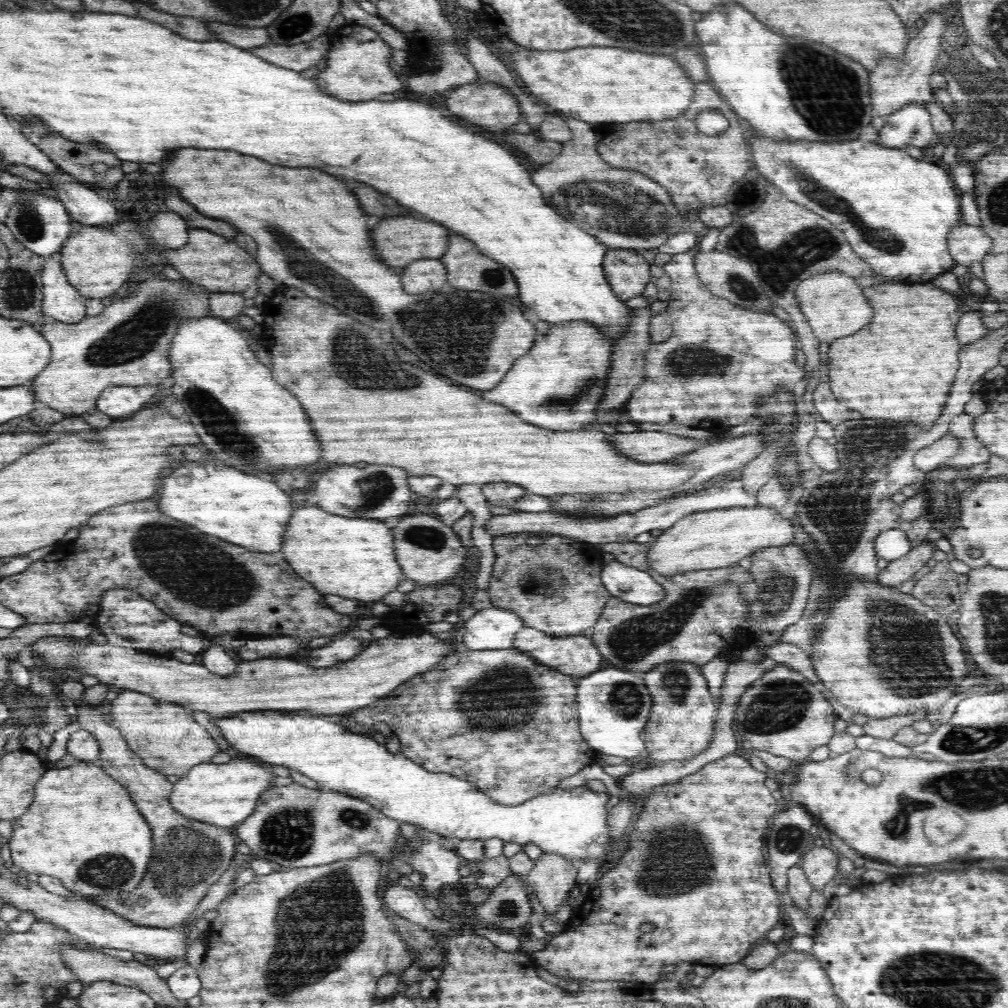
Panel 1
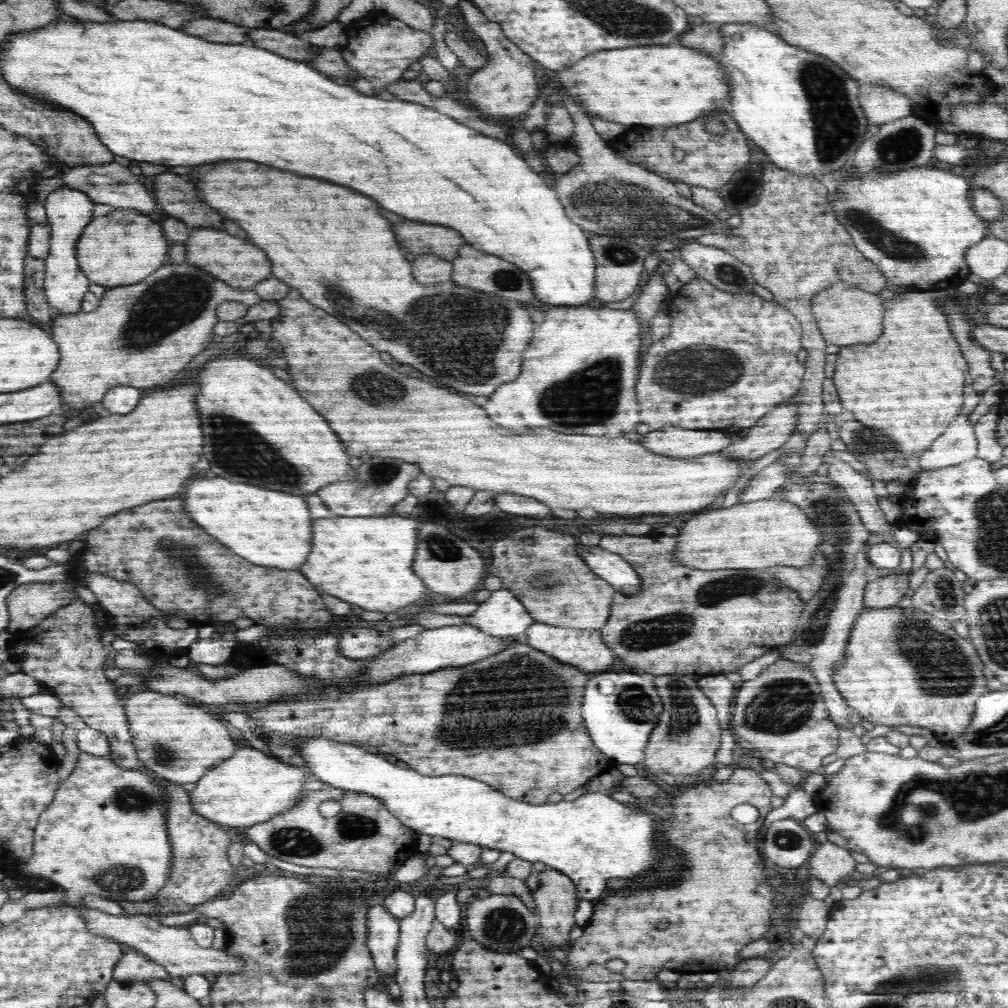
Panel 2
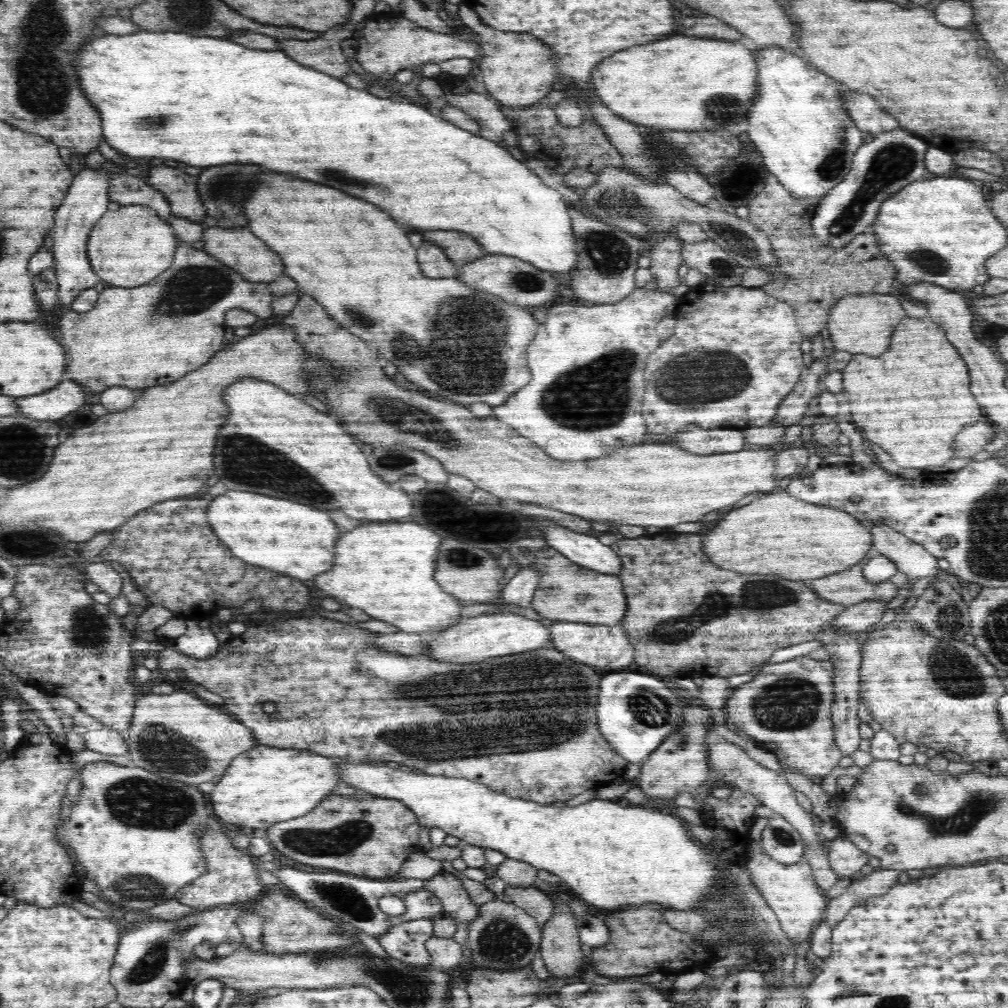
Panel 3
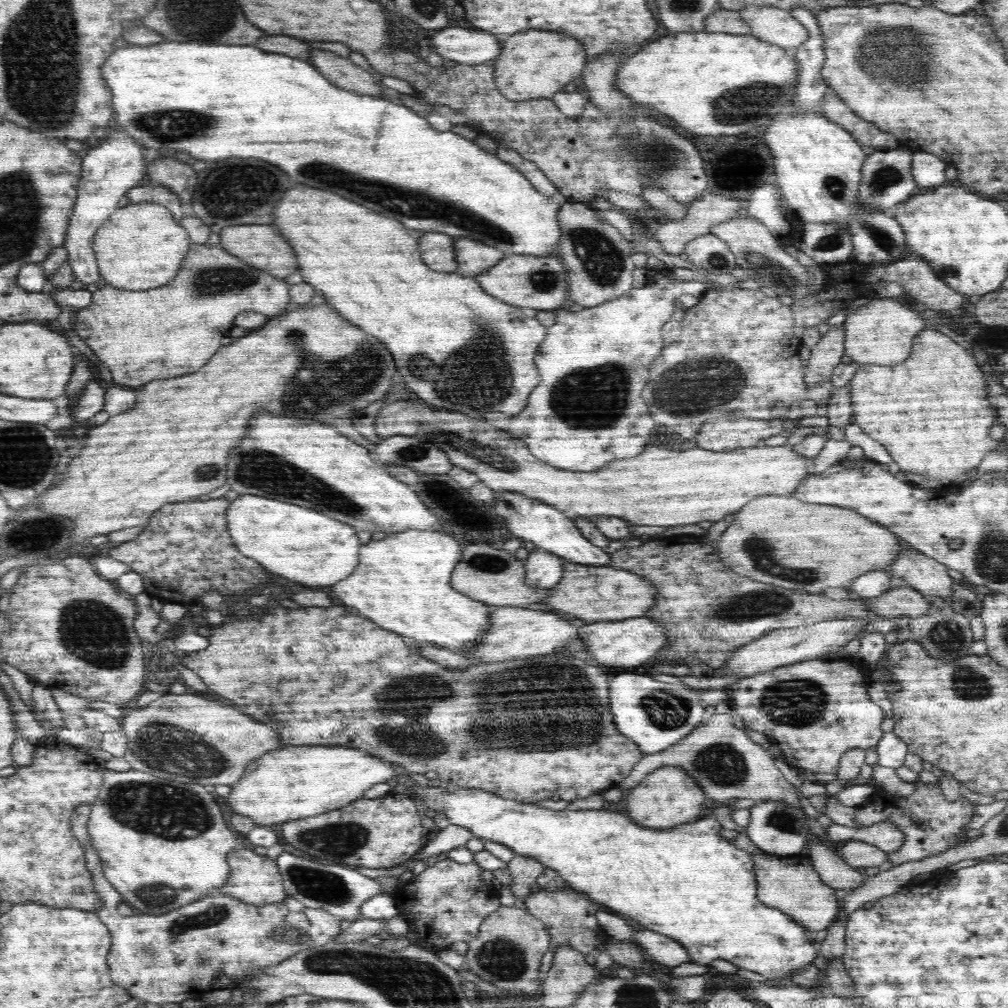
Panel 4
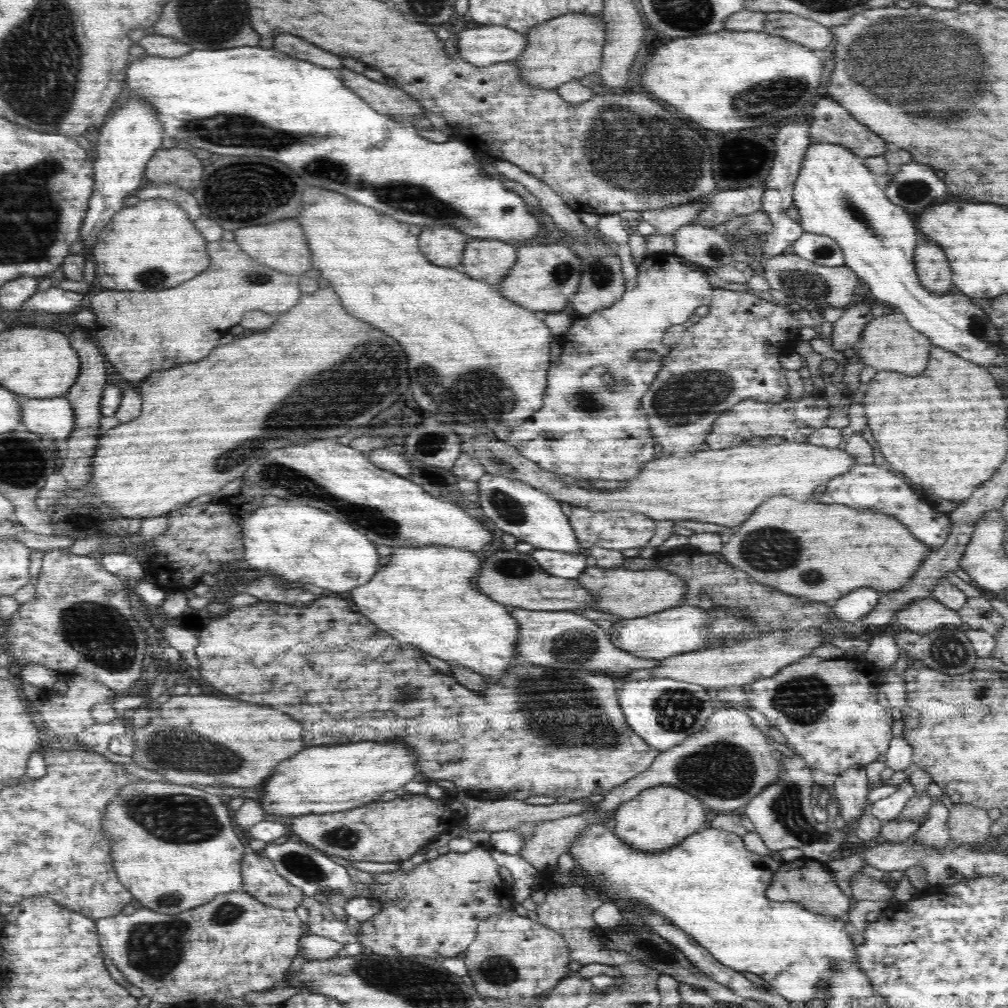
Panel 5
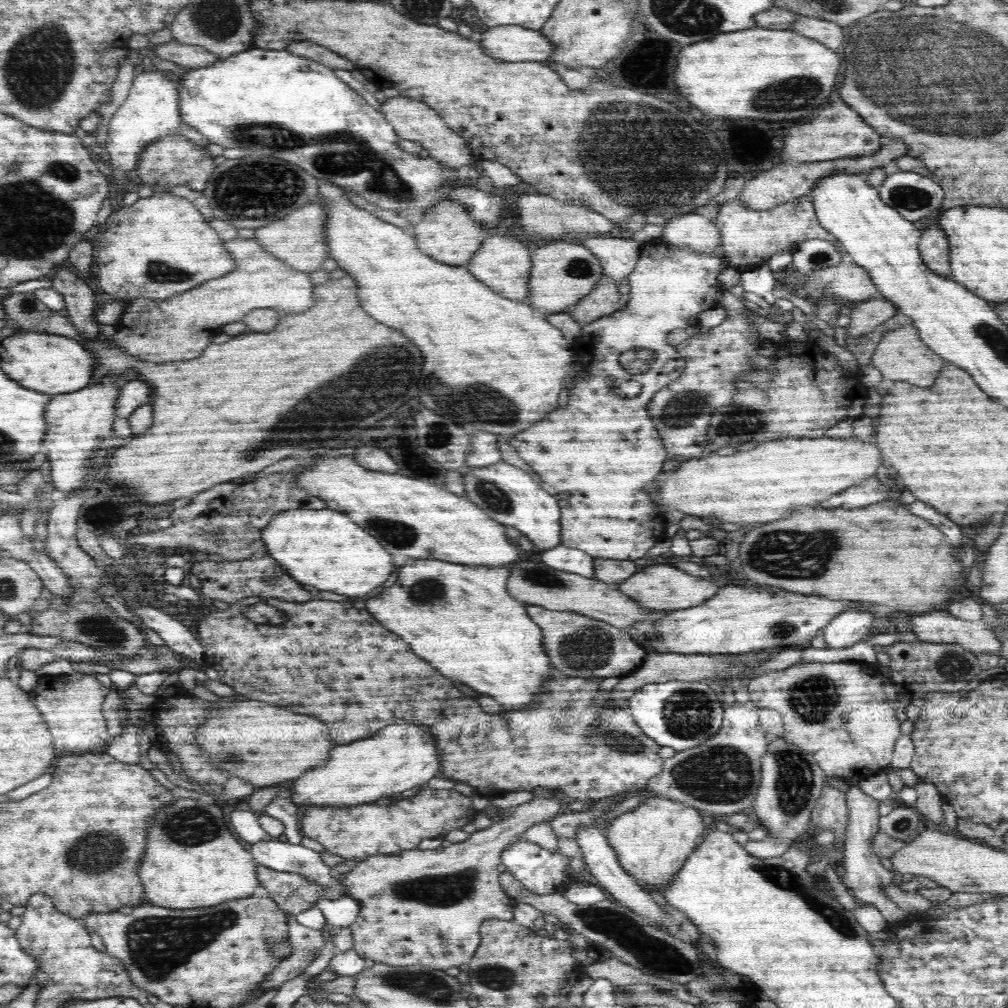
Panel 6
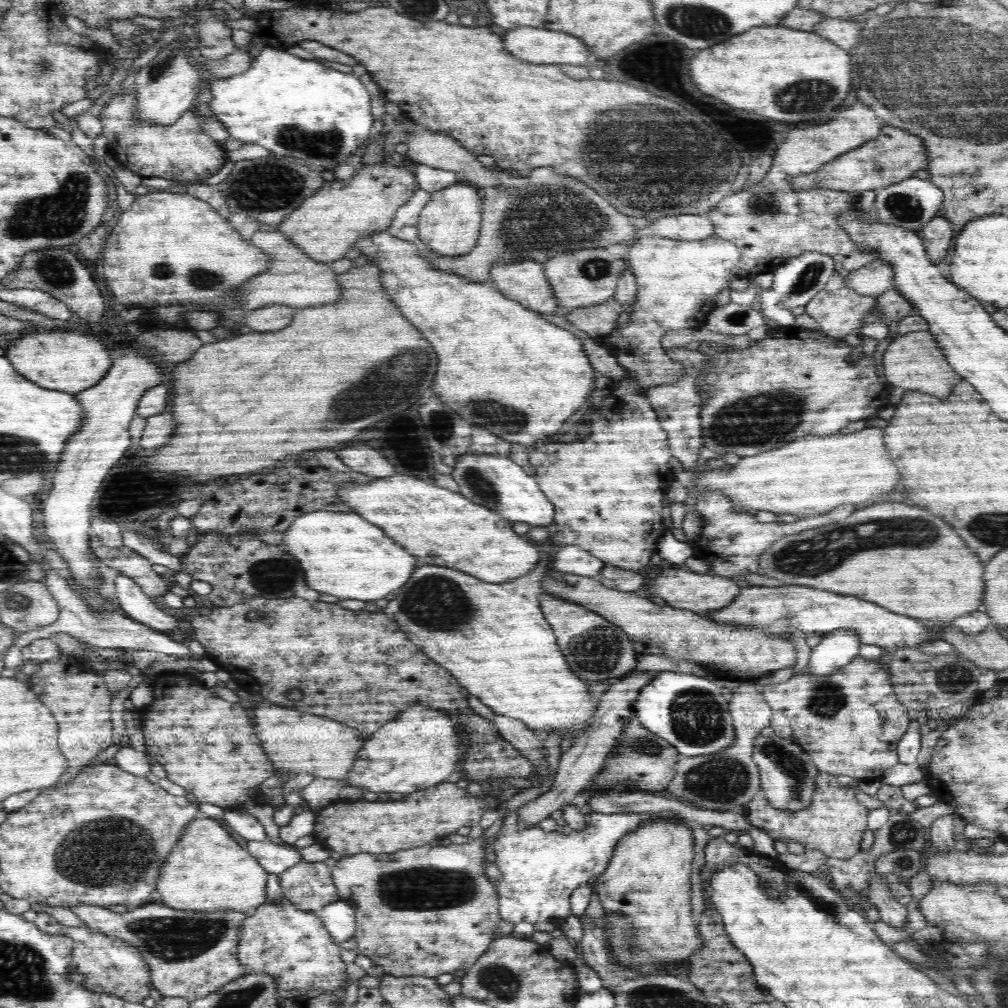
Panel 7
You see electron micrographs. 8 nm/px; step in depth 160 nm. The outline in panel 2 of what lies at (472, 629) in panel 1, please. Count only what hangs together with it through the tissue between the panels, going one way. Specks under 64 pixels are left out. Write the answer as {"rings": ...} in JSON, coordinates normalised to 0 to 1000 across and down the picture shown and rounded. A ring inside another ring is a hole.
{"rings":[[[500,582],[487,588],[488,591],[475,599],[462,618],[498,634],[520,631],[521,625],[530,618],[522,602]]]}

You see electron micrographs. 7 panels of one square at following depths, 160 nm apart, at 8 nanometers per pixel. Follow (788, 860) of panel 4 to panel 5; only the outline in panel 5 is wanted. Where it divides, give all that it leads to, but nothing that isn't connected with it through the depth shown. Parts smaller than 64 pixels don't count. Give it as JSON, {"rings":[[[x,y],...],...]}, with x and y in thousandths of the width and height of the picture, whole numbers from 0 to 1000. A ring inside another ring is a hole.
{"rings":[[[799,849],[779,857],[760,881],[760,890],[767,894],[790,894],[808,906],[825,910],[839,910],[843,903],[843,889],[835,885],[823,863],[817,863],[814,855]]]}

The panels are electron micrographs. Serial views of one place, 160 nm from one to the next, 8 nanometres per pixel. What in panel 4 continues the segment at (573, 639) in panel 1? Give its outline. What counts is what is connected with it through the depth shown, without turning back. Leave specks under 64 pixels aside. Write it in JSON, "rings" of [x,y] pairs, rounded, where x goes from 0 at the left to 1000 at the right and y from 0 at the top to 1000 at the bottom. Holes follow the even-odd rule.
{"rings":[[[643,612],[612,616],[595,616],[573,623],[581,638],[581,652],[593,661],[635,661],[643,659],[661,641],[661,624]]]}

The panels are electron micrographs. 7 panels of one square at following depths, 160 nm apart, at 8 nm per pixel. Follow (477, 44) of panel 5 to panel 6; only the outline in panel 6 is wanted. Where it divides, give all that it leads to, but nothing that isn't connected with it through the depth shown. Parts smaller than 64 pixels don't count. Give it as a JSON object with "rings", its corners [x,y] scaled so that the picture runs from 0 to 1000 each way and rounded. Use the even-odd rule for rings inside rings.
{"rings":[[[514,25],[485,27],[472,37],[482,54],[502,62],[542,63],[550,54],[550,44],[544,37]]]}

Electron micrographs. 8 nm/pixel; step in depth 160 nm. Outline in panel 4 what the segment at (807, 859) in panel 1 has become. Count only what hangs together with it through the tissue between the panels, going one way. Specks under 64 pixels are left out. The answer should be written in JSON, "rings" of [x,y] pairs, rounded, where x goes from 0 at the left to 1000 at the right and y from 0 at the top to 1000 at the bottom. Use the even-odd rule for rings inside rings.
{"rings":[[[842,834],[830,841],[836,853],[846,861],[873,860],[882,855],[881,846],[866,837],[854,834]]]}

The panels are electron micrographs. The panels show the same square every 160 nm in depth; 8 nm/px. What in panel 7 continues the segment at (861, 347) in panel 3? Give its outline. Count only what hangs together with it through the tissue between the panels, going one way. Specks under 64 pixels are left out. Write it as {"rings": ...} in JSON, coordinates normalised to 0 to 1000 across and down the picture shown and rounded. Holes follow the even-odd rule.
{"rings":[[[921,328],[903,329],[889,335],[879,347],[875,361],[877,373],[883,381],[899,387],[913,387],[931,395],[940,395],[944,385],[954,379],[954,373],[944,365],[928,334]]]}

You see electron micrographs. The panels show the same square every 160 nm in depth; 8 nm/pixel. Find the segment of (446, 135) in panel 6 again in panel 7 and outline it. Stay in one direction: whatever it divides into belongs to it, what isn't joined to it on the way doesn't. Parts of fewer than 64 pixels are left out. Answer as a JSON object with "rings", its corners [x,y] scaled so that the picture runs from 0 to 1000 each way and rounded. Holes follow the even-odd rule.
{"rings":[[[399,112],[397,113],[398,117],[394,120],[391,129],[388,129],[387,132],[382,135],[382,145],[384,145],[384,151],[387,151],[392,144],[396,141],[402,141],[405,144],[404,155],[412,162],[422,163],[423,165],[429,165],[431,167],[437,167],[438,169],[446,169],[448,171],[453,171],[458,174],[459,180],[469,183],[477,189],[477,229],[473,238],[473,241],[470,243],[470,246],[466,247],[466,250],[460,252],[460,254],[451,254],[444,255],[442,253],[436,253],[431,249],[419,249],[418,252],[422,252],[422,256],[427,258],[426,264],[429,264],[431,268],[438,268],[438,270],[444,270],[444,272],[454,272],[454,274],[460,274],[462,278],[466,280],[482,280],[487,281],[486,270],[488,270],[488,264],[494,260],[494,258],[500,258],[500,260],[516,260],[516,258],[532,258],[532,260],[542,260],[550,254],[554,254],[554,248],[556,250],[571,250],[571,248],[579,248],[579,246],[602,246],[604,244],[609,244],[609,242],[621,242],[624,244],[628,242],[633,237],[633,232],[631,232],[633,226],[629,221],[627,221],[626,214],[617,212],[613,208],[609,208],[605,201],[595,194],[592,190],[589,190],[587,187],[583,187],[579,181],[571,179],[571,177],[554,172],[548,168],[548,166],[541,165],[536,167],[529,167],[526,170],[524,175],[518,175],[511,173],[510,171],[502,171],[501,169],[495,169],[494,167],[482,167],[479,163],[476,163],[471,156],[471,152],[466,151],[463,147],[460,147],[452,138],[447,137],[447,135],[442,135],[441,133],[435,133],[434,131],[429,131],[426,127],[417,125],[416,123],[407,120],[407,118],[401,116]]]}

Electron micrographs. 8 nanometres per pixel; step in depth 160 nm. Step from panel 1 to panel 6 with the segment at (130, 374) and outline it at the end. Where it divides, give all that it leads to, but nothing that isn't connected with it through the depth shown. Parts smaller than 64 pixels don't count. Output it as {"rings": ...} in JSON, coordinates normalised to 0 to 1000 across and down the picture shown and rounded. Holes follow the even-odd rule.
{"rings":[[[236,235],[222,239],[222,245],[232,255],[234,268],[218,276],[204,278],[204,282],[169,298],[123,298],[127,308],[124,308],[120,318],[113,322],[117,325],[113,333],[115,344],[143,359],[190,357],[200,351],[210,333],[218,331],[218,325],[228,319],[242,318],[248,308],[272,306],[282,310],[302,310],[312,304],[313,284],[305,270],[292,267],[270,255],[254,237]]]}

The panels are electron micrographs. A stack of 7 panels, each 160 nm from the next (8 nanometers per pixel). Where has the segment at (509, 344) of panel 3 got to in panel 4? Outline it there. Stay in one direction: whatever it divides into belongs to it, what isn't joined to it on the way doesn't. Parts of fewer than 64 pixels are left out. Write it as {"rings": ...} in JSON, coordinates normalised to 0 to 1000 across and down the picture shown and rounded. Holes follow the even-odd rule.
{"rings":[[[296,183],[282,192],[272,214],[276,228],[288,238],[296,252],[296,268],[300,268],[301,280],[321,290],[325,302],[329,302],[341,315],[385,343],[397,371],[415,395],[429,399],[433,407],[456,409],[466,415],[484,409],[512,413],[522,405],[526,389],[536,381],[530,356],[543,327],[536,318],[522,313],[518,306],[486,294],[471,275],[425,268],[417,256],[415,240],[403,232],[403,226],[397,220],[329,190]]]}

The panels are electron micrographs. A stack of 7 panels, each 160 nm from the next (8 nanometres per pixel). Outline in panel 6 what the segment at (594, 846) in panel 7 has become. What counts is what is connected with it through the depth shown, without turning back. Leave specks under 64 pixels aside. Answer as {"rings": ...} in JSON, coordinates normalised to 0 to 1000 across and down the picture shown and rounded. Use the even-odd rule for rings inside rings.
{"rings":[[[514,835],[502,840],[497,847],[497,856],[502,860],[511,872],[536,889],[558,885],[566,874],[567,867],[563,864],[563,858],[567,851],[561,849],[557,844],[546,844],[528,835]]]}

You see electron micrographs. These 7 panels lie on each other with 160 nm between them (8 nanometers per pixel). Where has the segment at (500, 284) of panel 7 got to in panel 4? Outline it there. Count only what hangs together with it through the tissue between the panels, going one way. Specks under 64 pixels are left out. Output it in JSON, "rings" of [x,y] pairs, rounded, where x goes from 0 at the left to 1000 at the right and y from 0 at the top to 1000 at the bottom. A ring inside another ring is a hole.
{"rings":[[[452,235],[450,246],[452,246],[450,252],[454,261],[452,271],[461,275],[472,275],[474,272],[480,272],[482,268],[492,264],[502,253],[494,246],[462,236]]]}

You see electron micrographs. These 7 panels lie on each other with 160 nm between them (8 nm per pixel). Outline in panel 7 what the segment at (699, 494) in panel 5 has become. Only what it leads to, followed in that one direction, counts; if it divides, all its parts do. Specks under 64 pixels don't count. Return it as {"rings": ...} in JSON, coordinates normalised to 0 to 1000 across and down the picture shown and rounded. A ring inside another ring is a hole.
{"rings":[[[859,425],[847,431],[798,433],[788,437],[788,440],[780,440],[780,444],[736,454],[724,466],[698,468],[691,480],[691,492],[698,487],[710,487],[724,493],[724,499],[735,506],[762,506],[789,512],[810,512],[833,500],[869,496],[885,488],[893,478],[873,425]]]}

